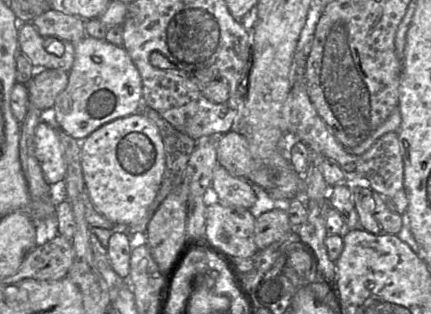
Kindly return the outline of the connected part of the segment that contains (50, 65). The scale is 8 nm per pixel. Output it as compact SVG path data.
M30 22L19 24L19 50L35 69L69 72L74 62L73 44L54 36L42 36Z

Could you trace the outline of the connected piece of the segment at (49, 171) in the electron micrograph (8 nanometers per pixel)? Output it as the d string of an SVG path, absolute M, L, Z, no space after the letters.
M41 121L35 130L34 151L46 182L59 188L65 179L65 160L57 128Z

